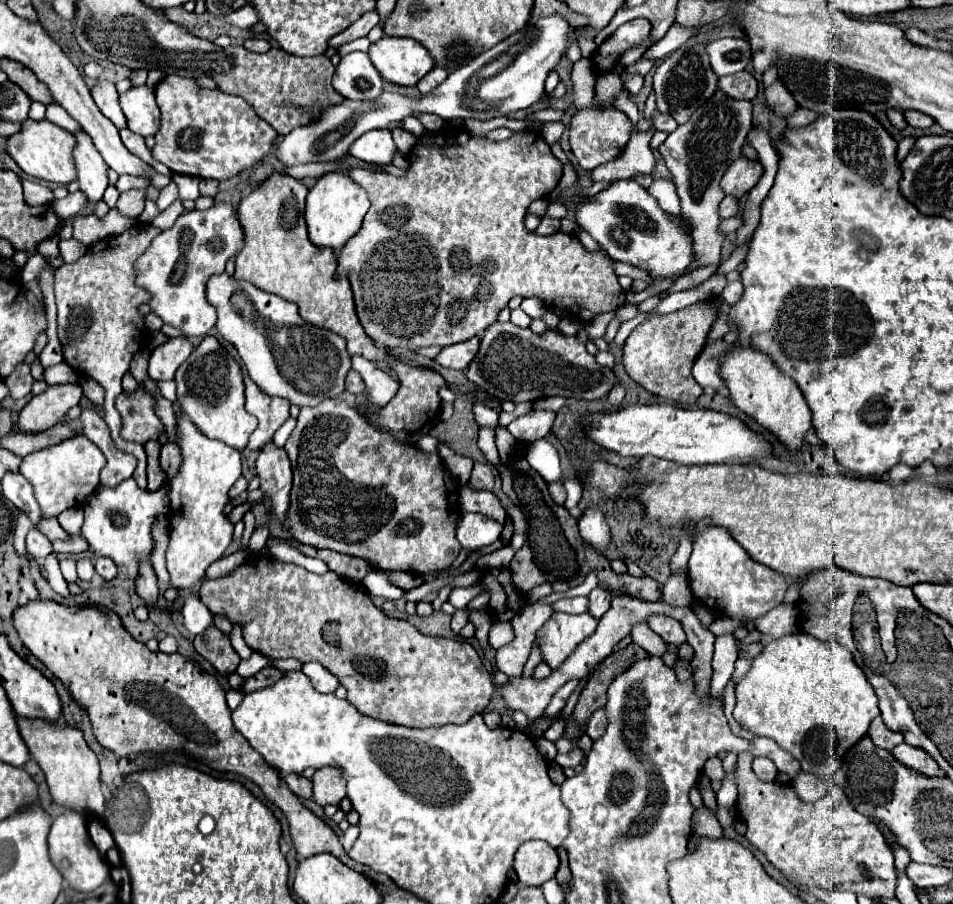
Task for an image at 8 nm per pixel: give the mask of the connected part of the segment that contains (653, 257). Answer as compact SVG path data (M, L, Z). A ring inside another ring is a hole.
M633 179L613 181L609 189L595 195L593 201L583 201L577 211L577 223L607 251L611 259L645 269L657 281L691 273L695 255L689 233Z

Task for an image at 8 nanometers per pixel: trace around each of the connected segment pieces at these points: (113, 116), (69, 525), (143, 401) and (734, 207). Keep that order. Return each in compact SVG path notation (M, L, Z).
M97 81L95 87L91 89L91 97L95 101L95 105L99 107L99 111L109 119L113 121L115 127L123 129L127 127L127 121L125 121L125 115L119 107L119 95L117 95L117 89L111 81Z
M81 505L71 507L71 509L63 511L63 513L59 513L57 519L59 519L61 527L65 527L69 533L71 533L71 531L81 531L81 523L83 523L83 509L81 509Z
M141 387L137 389L135 395L121 393L115 399L115 407L123 419L121 435L127 441L135 441L143 445L149 439L155 439L155 441L159 439L159 433L163 431L163 423L155 415L153 405L155 405L155 399L149 393L145 393Z
M727 195L727 197L721 201L719 213L721 213L721 217L723 217L723 219L737 215L737 213L739 213L739 199L737 199L737 197L733 197L733 195Z

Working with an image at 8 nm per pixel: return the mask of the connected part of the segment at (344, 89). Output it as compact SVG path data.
M353 51L341 57L333 75L333 87L347 99L363 97L361 101L371 101L383 91L383 79L367 53Z

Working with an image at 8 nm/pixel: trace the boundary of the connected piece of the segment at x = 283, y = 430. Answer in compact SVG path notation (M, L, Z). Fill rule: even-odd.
M289 417L277 431L275 431L275 435L273 435L273 443L275 445L279 445L279 447L283 447L285 445L285 441L287 441L287 437L291 435L291 431L293 431L293 427L295 427L295 419L293 417Z

